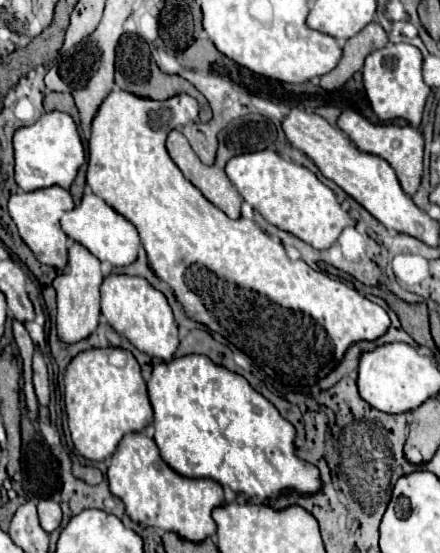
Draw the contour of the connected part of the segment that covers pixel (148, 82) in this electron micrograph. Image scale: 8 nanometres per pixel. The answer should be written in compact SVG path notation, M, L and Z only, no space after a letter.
M124 34L118 42L118 48L116 48L116 86L126 90L126 92L132 92L136 96L148 96L148 98L154 98L154 100L166 100L168 96L174 96L174 94L190 94L198 100L198 106L200 106L200 120L202 122L208 122L212 118L212 110L206 102L206 98L188 82L184 80L182 76L176 76L176 74L164 74L156 62L152 60L150 56L150 50L148 50L148 44L136 36L136 34Z

